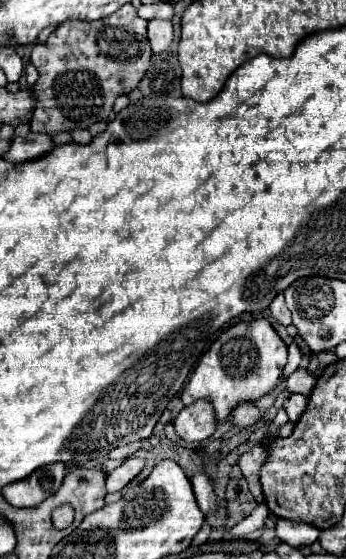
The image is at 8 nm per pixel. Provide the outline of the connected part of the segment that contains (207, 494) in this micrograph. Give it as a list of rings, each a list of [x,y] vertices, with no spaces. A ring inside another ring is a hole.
[[[195,471],[189,479],[193,485],[193,493],[195,493],[195,501],[197,501],[199,509],[205,515],[211,513],[213,507],[217,507],[217,501],[215,501],[215,491],[213,491],[213,483],[211,483],[209,475],[205,475],[203,471]]]

